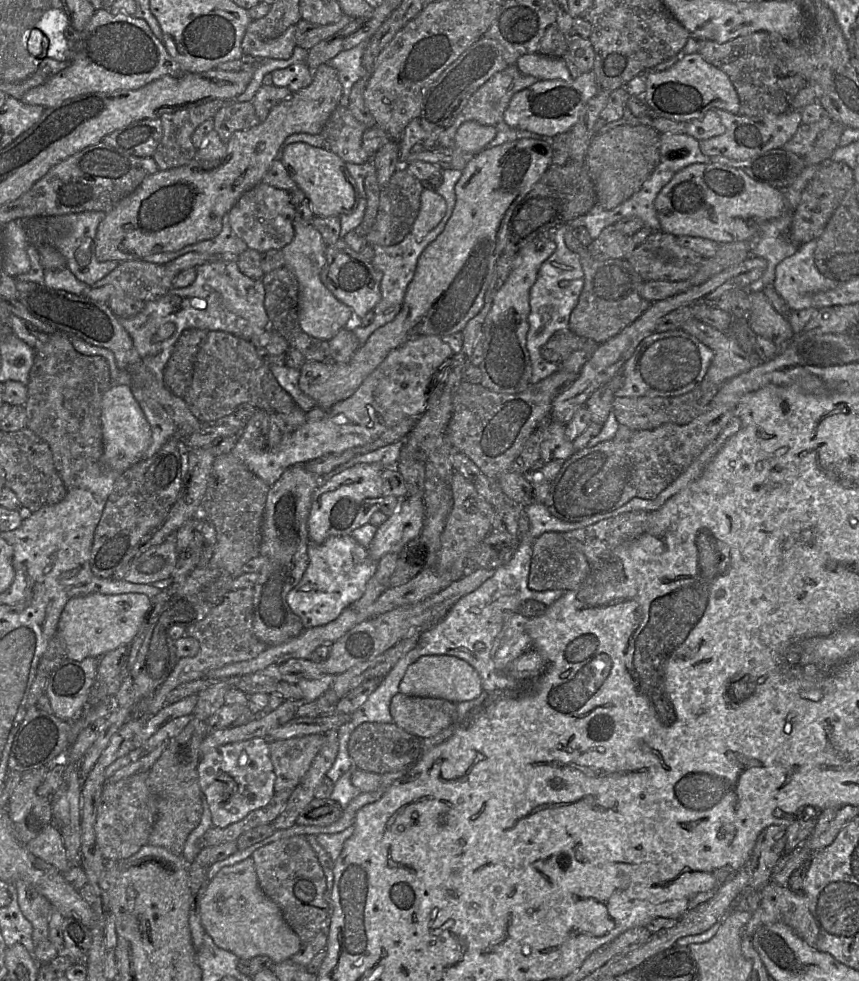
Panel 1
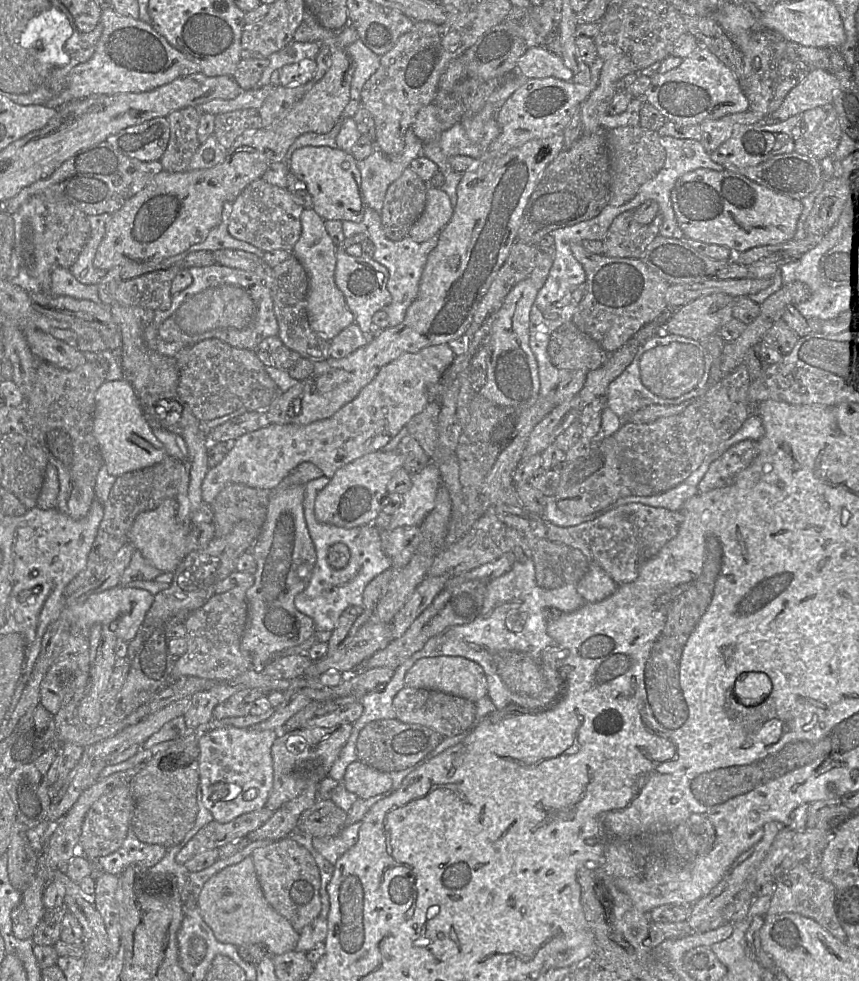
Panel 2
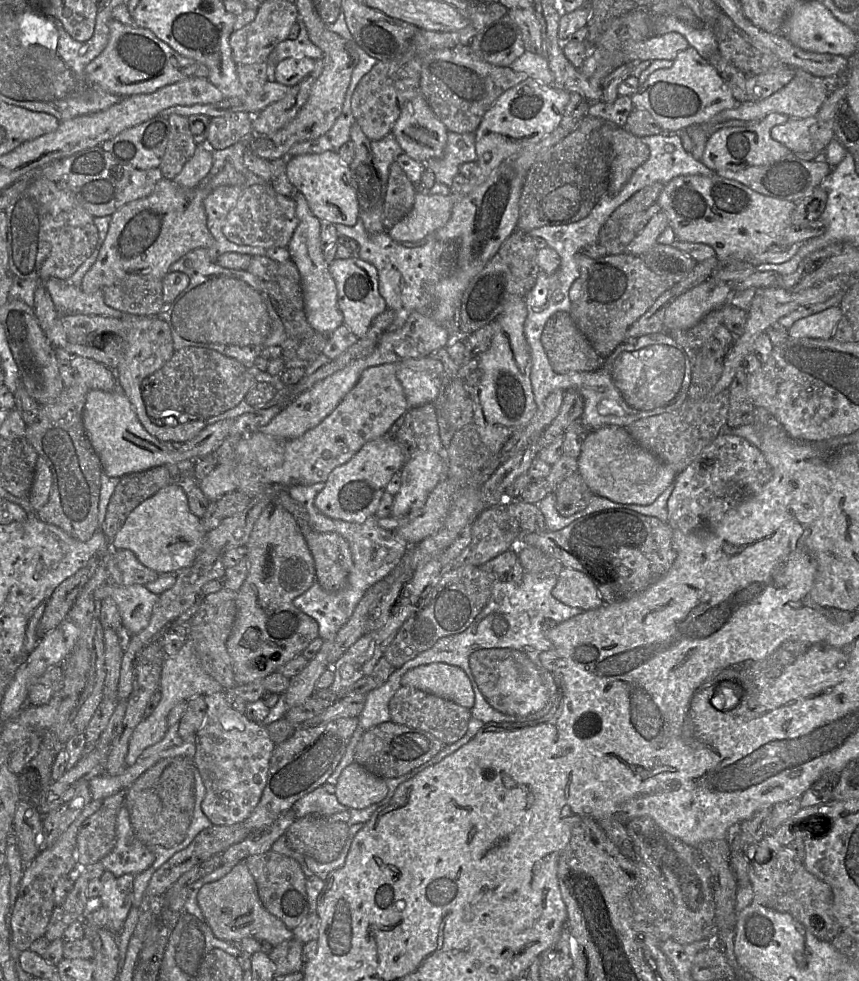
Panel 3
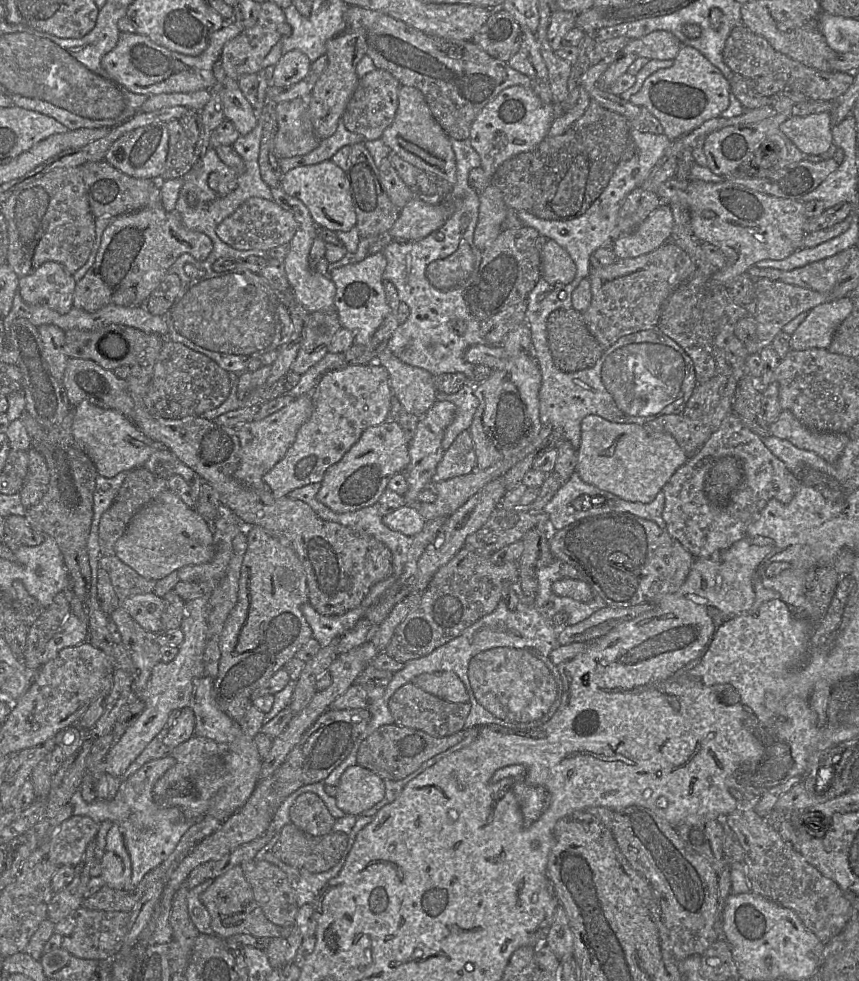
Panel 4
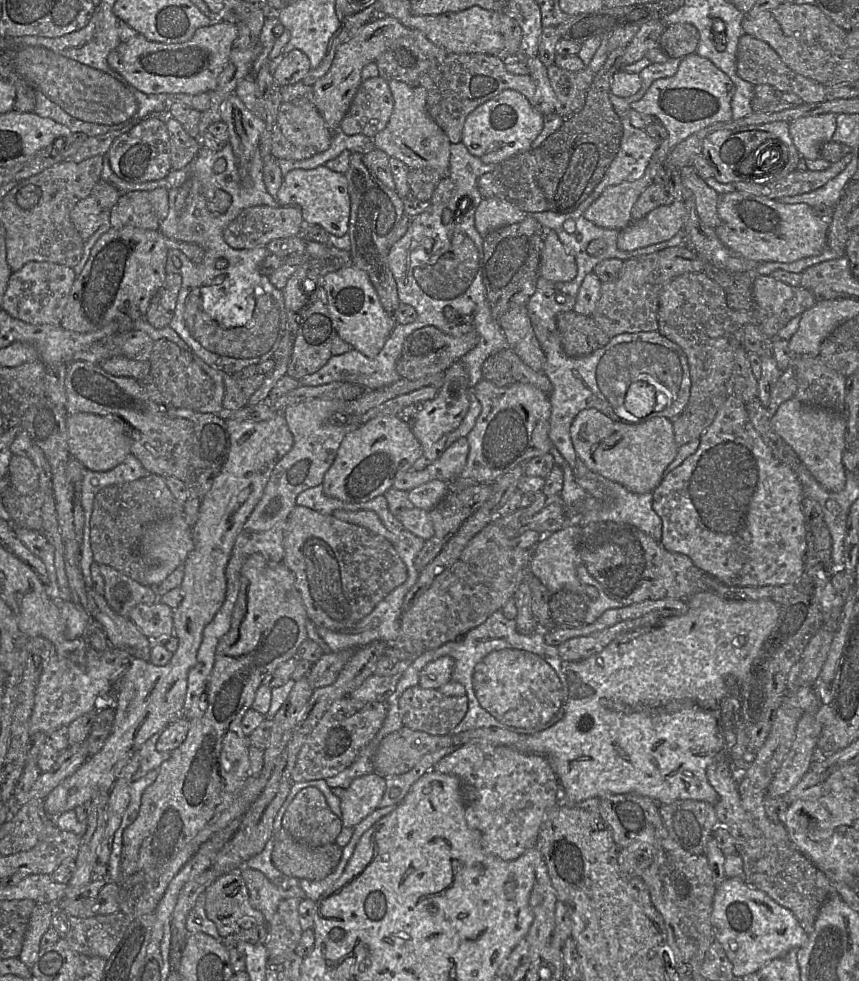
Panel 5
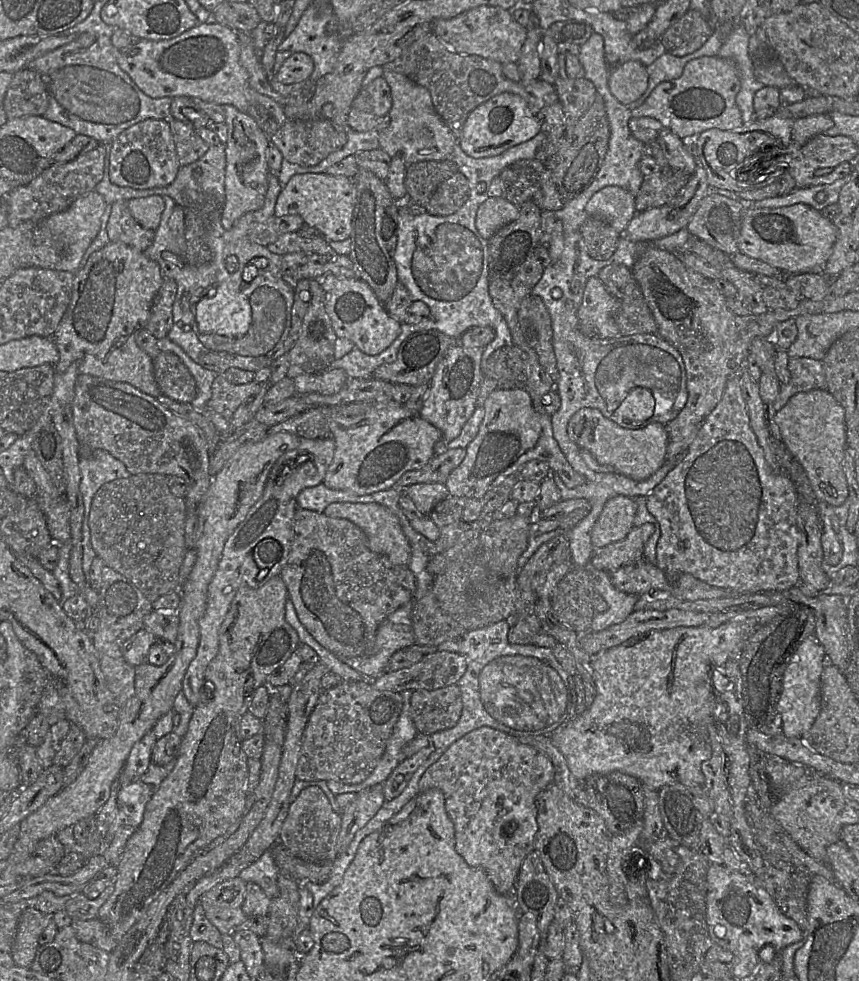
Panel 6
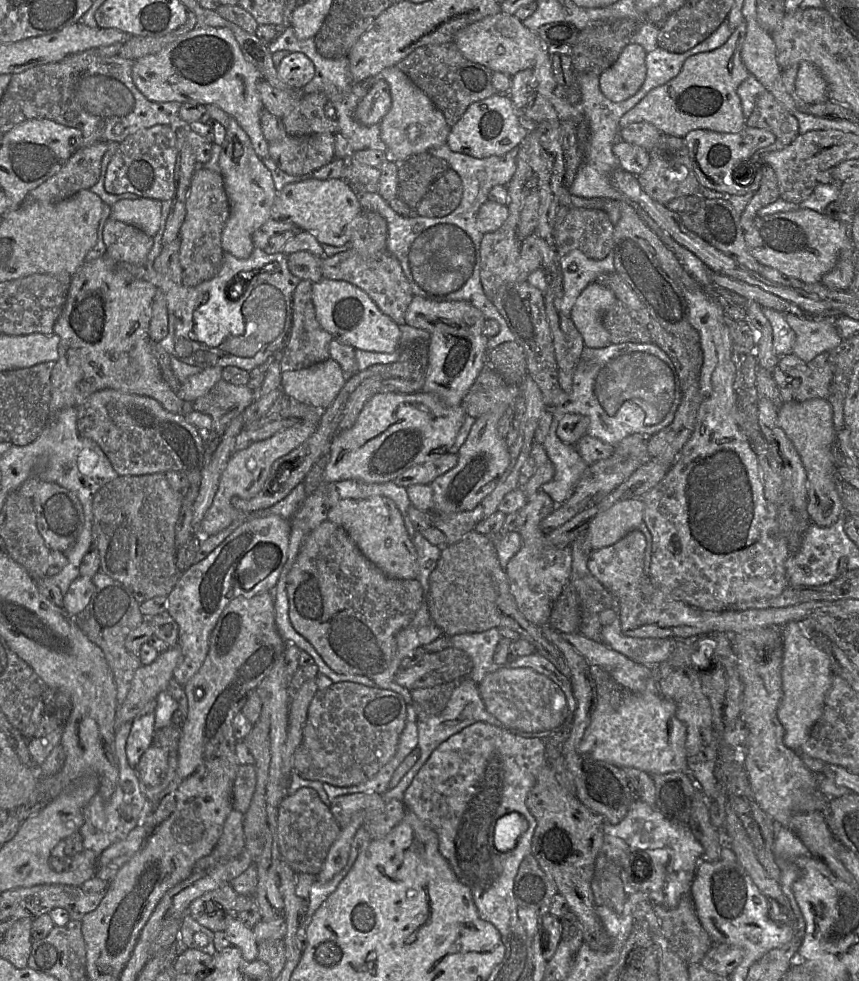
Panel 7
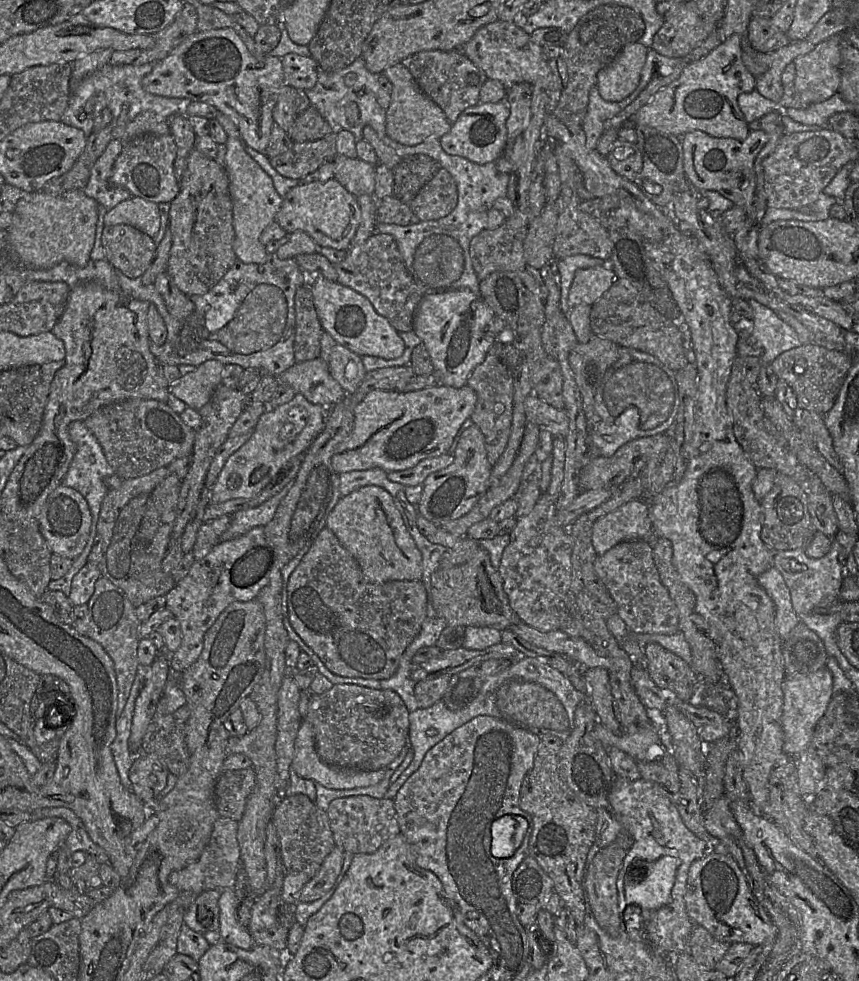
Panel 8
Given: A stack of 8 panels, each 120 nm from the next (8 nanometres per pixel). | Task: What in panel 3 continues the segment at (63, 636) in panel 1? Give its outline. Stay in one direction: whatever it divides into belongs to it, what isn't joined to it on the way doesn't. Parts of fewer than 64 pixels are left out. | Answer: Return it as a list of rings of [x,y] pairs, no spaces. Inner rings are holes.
[[[113,582],[104,583],[92,595],[95,600],[112,598],[115,601],[122,625],[131,635],[138,634],[149,625],[159,599],[159,595],[150,592],[144,585],[123,586]]]

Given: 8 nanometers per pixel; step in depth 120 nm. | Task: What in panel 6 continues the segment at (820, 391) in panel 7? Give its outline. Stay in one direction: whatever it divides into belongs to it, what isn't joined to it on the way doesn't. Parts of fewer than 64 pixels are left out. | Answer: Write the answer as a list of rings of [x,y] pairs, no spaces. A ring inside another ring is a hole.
[[[790,358],[790,381],[781,385],[779,395],[774,404],[776,412],[780,411],[791,398],[801,392],[814,389],[827,389],[823,361],[811,358]]]

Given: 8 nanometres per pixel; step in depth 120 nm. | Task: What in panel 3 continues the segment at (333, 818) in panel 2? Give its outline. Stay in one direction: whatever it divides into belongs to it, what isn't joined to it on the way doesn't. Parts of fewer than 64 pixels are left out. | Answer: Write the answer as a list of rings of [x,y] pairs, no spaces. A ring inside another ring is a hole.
[[[306,815],[297,818],[286,829],[287,846],[302,856],[309,856],[319,863],[329,863],[334,861],[341,853],[348,836],[349,826],[344,822],[332,822],[323,815]]]

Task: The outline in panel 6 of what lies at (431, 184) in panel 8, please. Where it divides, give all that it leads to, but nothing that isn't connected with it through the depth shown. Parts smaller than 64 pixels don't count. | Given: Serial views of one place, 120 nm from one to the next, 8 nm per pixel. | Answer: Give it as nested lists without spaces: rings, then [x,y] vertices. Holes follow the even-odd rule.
[[[455,172],[436,188],[424,211],[431,215],[450,215],[463,205],[467,196],[468,182],[461,173]]]

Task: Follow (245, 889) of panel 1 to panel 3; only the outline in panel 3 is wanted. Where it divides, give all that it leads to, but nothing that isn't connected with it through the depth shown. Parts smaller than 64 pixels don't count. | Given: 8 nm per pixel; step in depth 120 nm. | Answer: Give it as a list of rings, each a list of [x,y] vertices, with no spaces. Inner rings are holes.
[[[244,861],[235,864],[218,880],[203,885],[197,892],[196,899],[205,923],[219,940],[233,943],[243,938],[255,938],[275,947],[293,938],[292,930],[261,906]]]

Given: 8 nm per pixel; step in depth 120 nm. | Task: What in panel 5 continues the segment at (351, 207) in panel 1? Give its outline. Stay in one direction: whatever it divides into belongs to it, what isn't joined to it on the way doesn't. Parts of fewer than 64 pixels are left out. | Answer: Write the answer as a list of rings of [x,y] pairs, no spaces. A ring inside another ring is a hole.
[[[326,165],[314,169],[294,169],[284,177],[277,193],[281,207],[298,207],[305,225],[319,225],[328,234],[342,237],[348,233],[350,197],[344,174],[331,171]]]

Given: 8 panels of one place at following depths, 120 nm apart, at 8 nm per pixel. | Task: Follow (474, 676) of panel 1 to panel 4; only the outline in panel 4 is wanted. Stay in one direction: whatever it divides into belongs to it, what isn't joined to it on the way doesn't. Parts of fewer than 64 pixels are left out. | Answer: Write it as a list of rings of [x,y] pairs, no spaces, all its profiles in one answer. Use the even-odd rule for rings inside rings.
[[[451,671],[423,673],[416,676],[411,683],[425,692],[449,702],[469,702],[464,683],[456,673]]]

